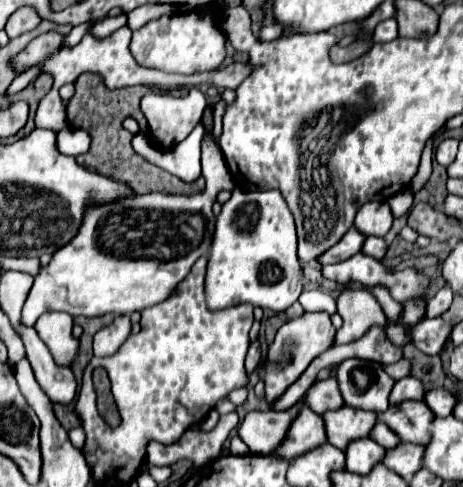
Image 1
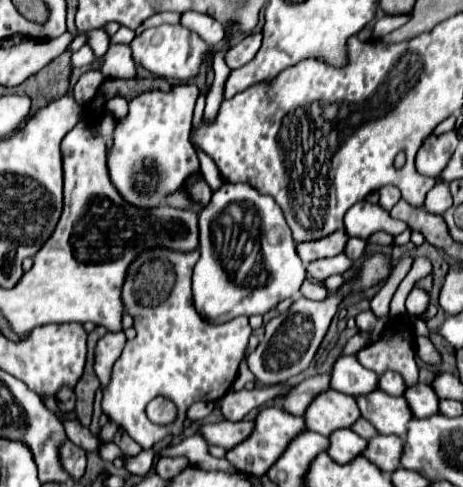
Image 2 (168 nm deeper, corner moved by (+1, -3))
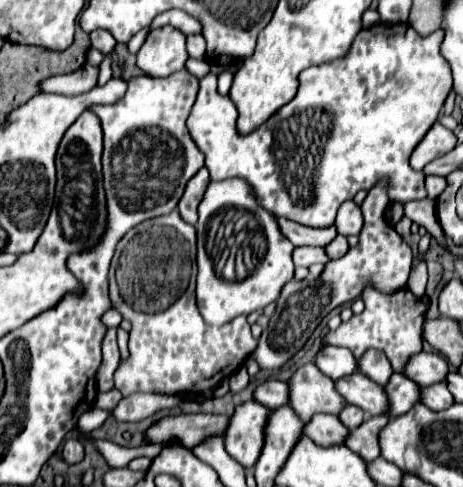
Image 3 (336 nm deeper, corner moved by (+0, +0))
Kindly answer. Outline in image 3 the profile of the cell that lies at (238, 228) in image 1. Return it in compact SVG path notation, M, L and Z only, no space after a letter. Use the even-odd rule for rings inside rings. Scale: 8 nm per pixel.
M243 178L211 182L199 204L197 222L197 308L207 324L227 324L235 316L263 310L279 298L281 288L293 280L295 246L281 234L279 224L255 198ZM235 258L235 278L221 274L221 260Z

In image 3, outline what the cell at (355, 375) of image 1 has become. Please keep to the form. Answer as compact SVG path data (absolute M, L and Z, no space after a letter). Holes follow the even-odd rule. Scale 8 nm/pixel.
M325 346L323 350L319 350L319 354L315 356L315 364L323 374L327 374L333 380L359 372L359 364L353 358L353 354L347 348L339 346Z

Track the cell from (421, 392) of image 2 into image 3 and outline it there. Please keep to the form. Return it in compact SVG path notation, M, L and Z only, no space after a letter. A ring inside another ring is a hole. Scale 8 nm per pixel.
M393 374L385 386L389 392L389 416L401 416L421 402L421 388L407 376Z

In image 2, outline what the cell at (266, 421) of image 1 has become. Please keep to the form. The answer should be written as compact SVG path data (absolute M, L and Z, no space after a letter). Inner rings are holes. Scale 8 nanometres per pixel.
M218 421L218 423L204 423L200 425L198 433L206 439L208 445L220 445L226 451L242 443L254 431L252 421Z

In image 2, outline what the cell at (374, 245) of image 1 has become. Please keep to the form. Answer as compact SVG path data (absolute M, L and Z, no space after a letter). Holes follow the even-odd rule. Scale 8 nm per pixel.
M352 237L352 239L348 239L348 243L346 243L344 255L348 255L348 259L352 259L352 261L358 261L358 259L362 259L364 249L366 249L366 241Z

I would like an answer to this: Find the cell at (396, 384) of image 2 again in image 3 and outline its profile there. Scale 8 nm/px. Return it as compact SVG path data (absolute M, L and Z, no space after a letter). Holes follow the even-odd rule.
M377 350L365 352L365 356L359 360L359 370L365 376L369 376L373 382L377 382L379 386L385 386L393 374L393 368L391 368L387 356Z

